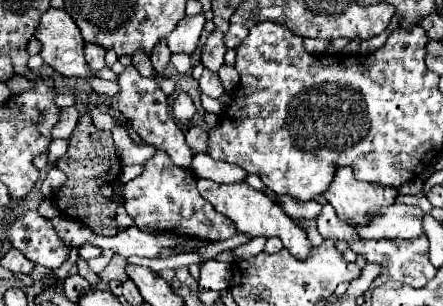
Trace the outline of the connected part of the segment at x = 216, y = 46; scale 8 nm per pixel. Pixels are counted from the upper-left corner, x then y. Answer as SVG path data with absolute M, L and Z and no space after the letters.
M216 30L208 36L206 44L202 46L200 62L204 64L204 68L218 72L224 66L224 54L226 54L226 46L224 46L224 40L222 40L222 32Z

